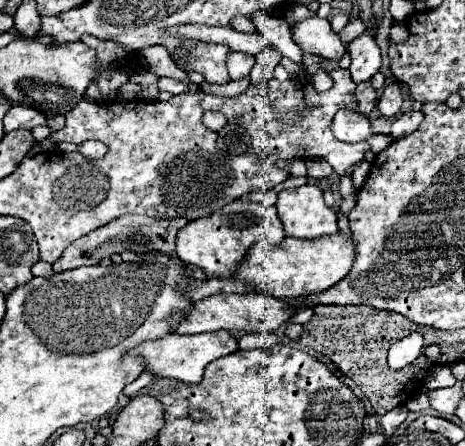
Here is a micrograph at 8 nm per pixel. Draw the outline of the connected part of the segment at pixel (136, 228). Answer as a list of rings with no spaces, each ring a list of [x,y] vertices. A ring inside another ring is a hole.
[[[125,214],[113,222],[109,222],[107,226],[97,228],[95,232],[89,232],[87,236],[75,240],[63,254],[59,260],[53,262],[53,272],[65,272],[65,270],[73,270],[79,266],[93,266],[99,264],[99,260],[103,256],[111,256],[111,254],[121,254],[123,250],[133,250],[133,252],[151,252],[151,250],[159,250],[159,252],[167,252],[173,254],[175,252],[175,238],[179,228],[183,228],[187,224],[185,218],[173,218],[173,220],[155,220],[149,216],[135,216],[135,214]]]

